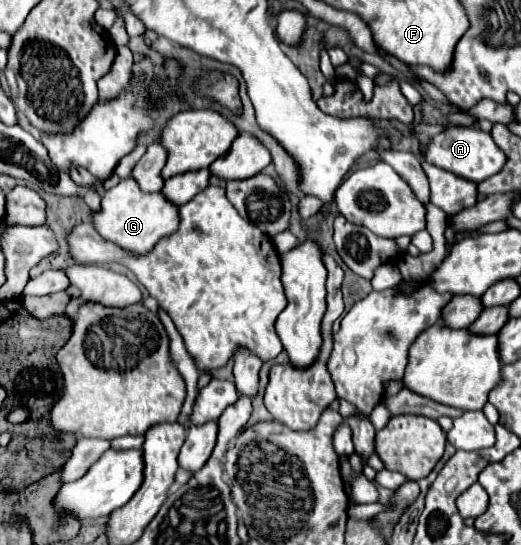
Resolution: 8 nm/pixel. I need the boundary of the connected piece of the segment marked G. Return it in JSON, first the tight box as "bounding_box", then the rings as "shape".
{"bounding_box":[91,177,179,255],"shape":[[[129,177],[123,179],[117,187],[105,191],[101,209],[91,213],[91,223],[105,241],[115,243],[129,253],[145,255],[161,237],[171,235],[179,227],[179,217],[177,205],[169,203],[161,193],[143,193],[139,185]]]}

